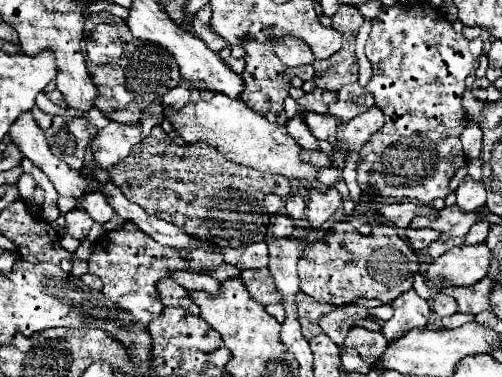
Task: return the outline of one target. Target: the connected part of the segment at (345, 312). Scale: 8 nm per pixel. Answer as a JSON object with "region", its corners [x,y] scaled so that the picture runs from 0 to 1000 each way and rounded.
{"region":[[[691,806],[679,812],[671,822],[663,822],[663,833],[651,833],[647,844],[639,844],[639,870],[643,881],[679,923],[699,859],[715,844],[751,844],[735,817],[719,817],[711,806]]]}

